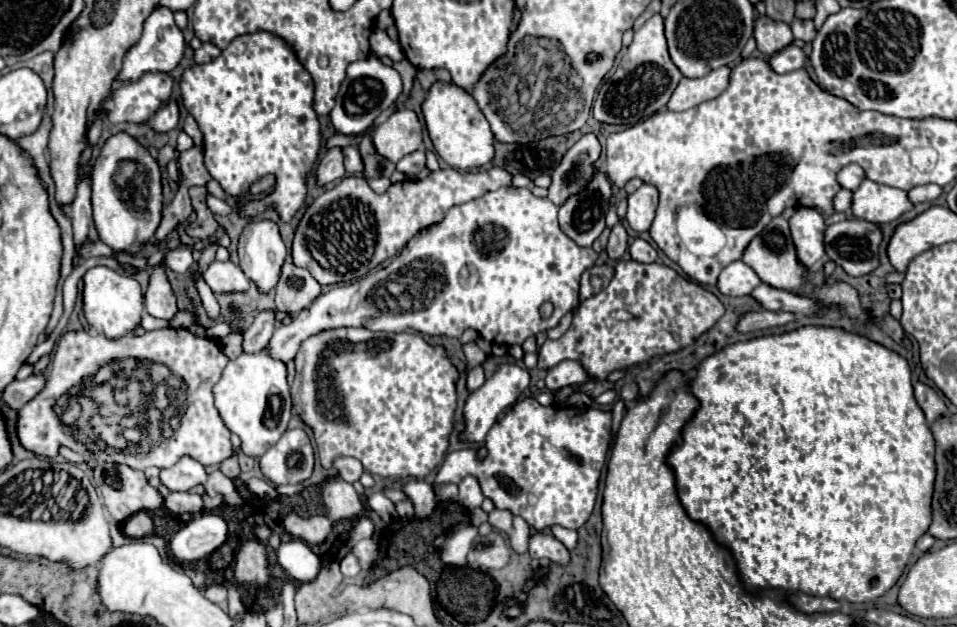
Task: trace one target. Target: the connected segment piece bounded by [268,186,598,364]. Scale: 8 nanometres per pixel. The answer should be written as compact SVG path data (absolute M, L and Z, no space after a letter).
M498 188L476 200L450 208L438 224L420 230L404 246L400 260L392 260L390 266L372 270L348 286L332 286L328 292L320 294L310 308L294 316L292 324L276 328L268 344L268 354L274 360L288 364L294 360L302 340L322 330L342 326L382 332L414 330L420 334L450 338L460 338L466 328L472 328L490 344L522 344L528 336L536 336L548 326L548 320L542 320L538 314L542 302L550 300L554 304L550 328L554 328L564 314L572 312L580 304L580 276L584 270L594 266L596 260L598 252L594 248L582 248L564 236L558 226L558 208L548 198L536 198L528 188Z

